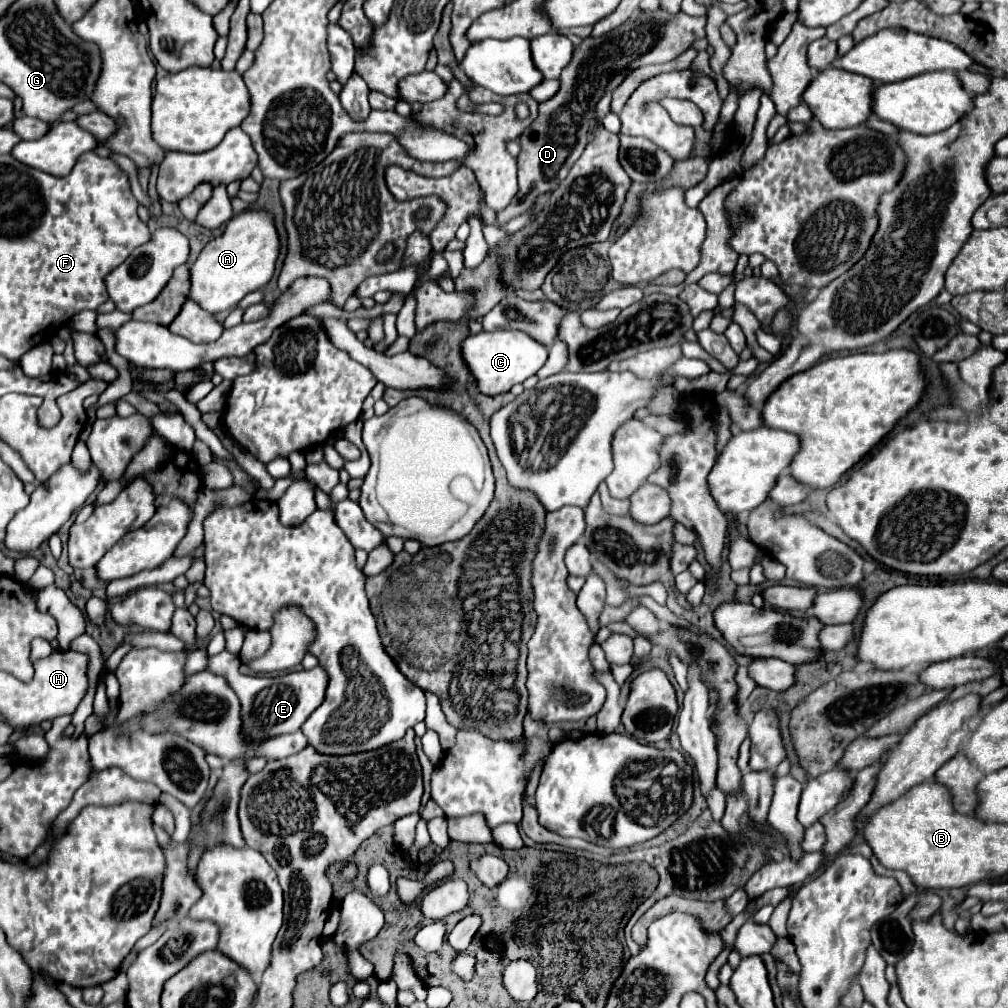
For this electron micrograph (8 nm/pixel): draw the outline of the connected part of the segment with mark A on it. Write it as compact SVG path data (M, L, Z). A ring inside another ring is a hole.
M264 209L238 213L228 221L222 237L210 241L190 267L192 287L188 299L198 301L208 313L234 309L246 293L262 289L272 279L278 255L280 235L274 225L274 215Z

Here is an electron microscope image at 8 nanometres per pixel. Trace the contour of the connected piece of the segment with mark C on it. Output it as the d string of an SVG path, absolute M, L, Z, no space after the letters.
M502 329L494 333L482 331L462 341L462 357L472 375L476 377L478 389L484 395L500 395L510 391L512 385L526 381L530 375L536 375L538 369L548 359L548 347L538 343L524 331L512 331L512 329Z

